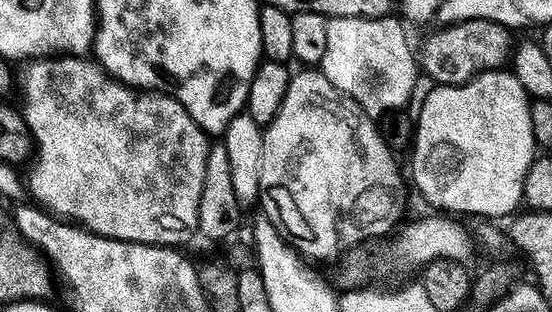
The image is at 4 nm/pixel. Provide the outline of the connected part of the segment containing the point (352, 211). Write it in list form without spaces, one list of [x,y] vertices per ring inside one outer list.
[[[300,69],[293,74],[278,113],[263,133],[260,189],[272,198],[280,214],[279,226],[301,256],[328,259],[347,247],[386,234],[403,215],[406,179],[400,176],[397,156],[385,145],[379,126],[367,112],[332,85],[320,69]]]

